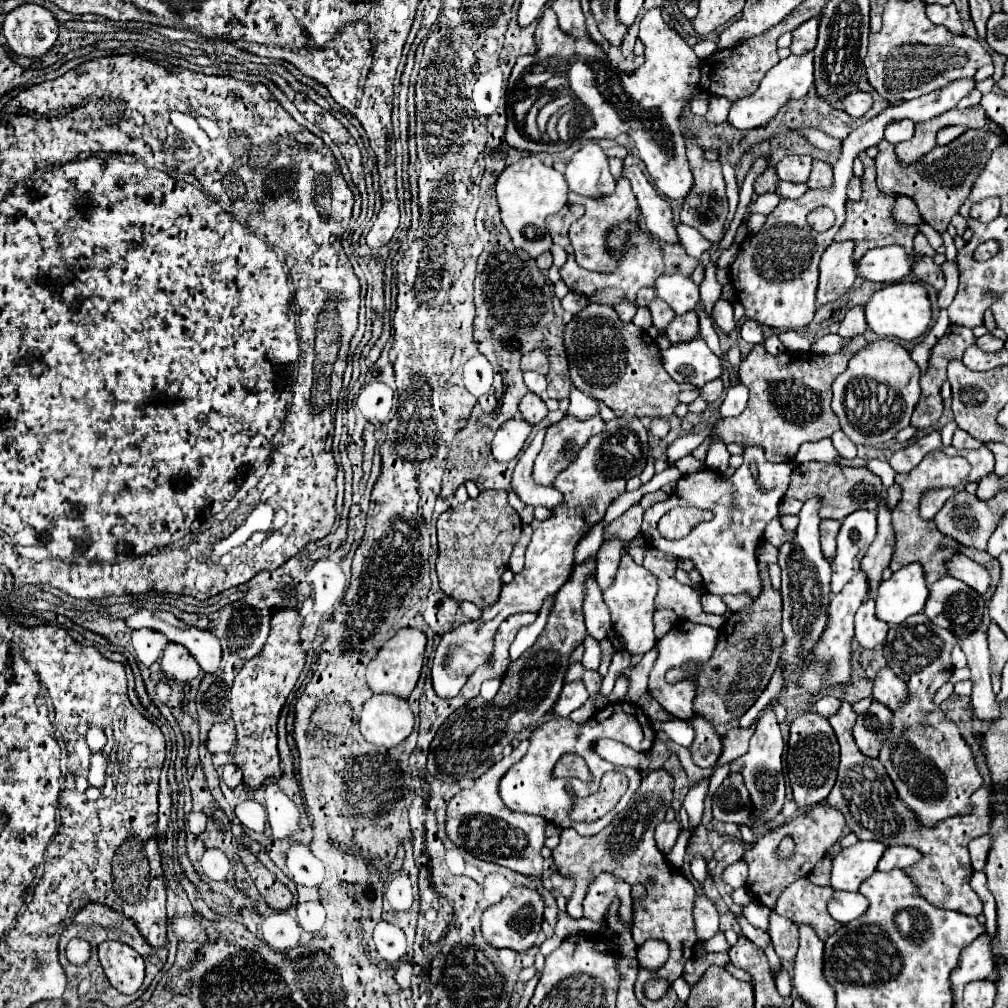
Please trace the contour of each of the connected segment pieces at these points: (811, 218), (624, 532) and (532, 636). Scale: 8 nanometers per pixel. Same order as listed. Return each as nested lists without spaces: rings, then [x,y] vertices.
[[[820,207],[808,214],[808,222],[816,230],[828,230],[835,222],[835,215],[829,208]]]
[[[640,502],[632,504],[618,520],[614,520],[606,530],[604,530],[604,538],[610,538],[610,536],[620,536],[622,542],[634,538],[640,534],[640,524],[642,524],[642,516],[644,516],[644,510],[640,506]]]
[[[552,594],[552,596],[548,596],[546,600],[544,600],[544,604],[542,604],[542,608],[540,608],[540,612],[538,612],[538,618],[536,618],[536,622],[534,624],[530,624],[530,626],[526,626],[526,628],[522,628],[518,634],[516,634],[516,638],[514,638],[514,642],[512,642],[512,646],[510,646],[510,662],[516,662],[534,642],[536,642],[536,638],[538,638],[538,634],[542,632],[542,628],[544,628],[544,624],[546,624],[546,620],[548,620],[548,614],[550,614],[550,606],[554,604],[554,598],[556,598],[556,594]]]

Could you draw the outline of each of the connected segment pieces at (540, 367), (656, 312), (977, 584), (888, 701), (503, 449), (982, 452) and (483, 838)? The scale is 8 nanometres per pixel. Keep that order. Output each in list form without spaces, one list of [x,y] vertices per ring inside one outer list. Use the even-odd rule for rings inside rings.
[[[532,350],[532,352],[528,352],[528,354],[522,356],[520,366],[522,366],[522,370],[536,370],[540,374],[548,374],[550,362],[548,362],[546,354],[542,354],[540,350]]]
[[[656,298],[654,302],[650,302],[648,304],[648,310],[652,312],[652,320],[654,320],[654,326],[658,328],[658,330],[666,330],[666,326],[674,320],[674,316],[676,316],[676,312],[666,304],[666,302],[662,302],[660,298]]]
[[[958,554],[948,562],[948,574],[962,580],[970,588],[974,588],[980,594],[986,594],[990,590],[990,574],[986,568],[982,568],[978,562]]]
[[[884,668],[878,672],[872,696],[878,702],[886,704],[890,710],[898,710],[898,708],[902,708],[902,704],[906,704],[906,700],[910,700],[908,686],[898,676],[894,676],[894,672],[890,672],[890,668]]]
[[[522,418],[506,420],[498,428],[498,432],[492,440],[492,456],[498,462],[506,462],[506,460],[516,458],[526,442],[530,430],[532,430],[532,424],[526,424],[526,420],[522,420]]]
[[[982,444],[982,446],[976,448],[976,450],[954,450],[954,452],[948,452],[948,454],[950,454],[950,456],[952,456],[952,454],[954,454],[954,456],[964,456],[964,458],[970,462],[970,466],[972,466],[970,478],[968,478],[958,490],[964,490],[964,486],[966,486],[968,482],[976,482],[976,480],[988,476],[988,474],[994,470],[994,454],[990,452],[990,448],[988,448],[986,444]]]
[[[522,740],[510,756],[504,756],[498,760],[486,774],[482,774],[472,788],[460,790],[450,802],[446,812],[446,834],[448,838],[474,854],[476,858],[496,862],[500,866],[506,866],[514,872],[540,876],[544,872],[544,858],[540,856],[540,848],[546,840],[546,818],[524,814],[524,812],[512,812],[506,808],[498,796],[498,780],[506,774],[506,770],[516,764],[528,750],[528,740]]]

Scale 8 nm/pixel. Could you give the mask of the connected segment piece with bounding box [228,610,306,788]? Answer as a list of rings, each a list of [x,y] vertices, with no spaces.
[[[280,610],[272,616],[272,630],[270,636],[258,656],[248,660],[242,670],[236,674],[230,695],[232,720],[236,726],[236,752],[234,762],[244,774],[244,782],[250,788],[258,788],[266,782],[266,778],[276,778],[282,774],[280,758],[276,750],[276,722],[280,710],[294,688],[304,662],[306,654],[300,646],[300,624],[302,618],[296,610]]]

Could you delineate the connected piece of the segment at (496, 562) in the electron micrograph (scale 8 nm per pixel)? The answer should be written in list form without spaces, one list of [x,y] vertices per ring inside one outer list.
[[[482,490],[478,498],[468,498],[464,504],[458,504],[446,512],[440,514],[438,522],[438,558],[436,558],[436,572],[440,580],[440,588],[444,594],[452,596],[454,600],[470,600],[478,608],[492,606],[500,598],[500,590],[504,586],[502,574],[506,570],[508,556],[512,552],[512,546],[520,538],[522,520],[518,512],[508,504],[504,490]]]

